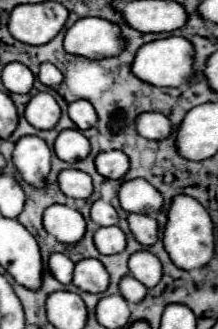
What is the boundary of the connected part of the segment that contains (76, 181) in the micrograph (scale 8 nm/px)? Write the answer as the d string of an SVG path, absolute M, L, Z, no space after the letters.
M78 169L62 171L58 177L58 183L60 183L62 193L66 193L68 197L74 197L74 199L88 199L94 191L92 177Z

